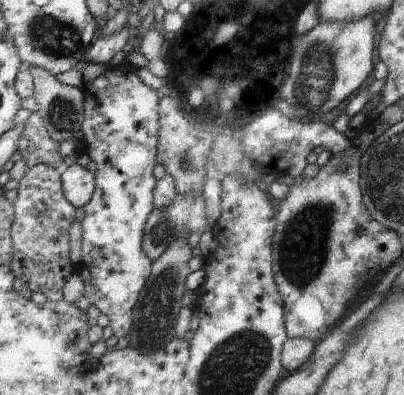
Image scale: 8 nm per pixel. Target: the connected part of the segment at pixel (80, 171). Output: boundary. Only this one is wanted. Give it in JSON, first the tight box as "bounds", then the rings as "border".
{"bounds":[62,164,96,207],"border":[[[72,164],[62,171],[64,193],[76,207],[86,207],[96,191],[95,171],[92,166]]]}

